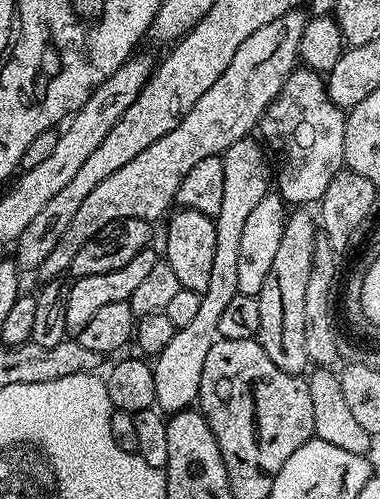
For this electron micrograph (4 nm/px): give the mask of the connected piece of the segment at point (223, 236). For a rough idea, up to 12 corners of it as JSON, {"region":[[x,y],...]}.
{"region":[[254,136],[221,154],[225,200],[196,317],[153,361],[155,405],[198,402],[201,371],[237,287],[247,216],[273,185]]}

